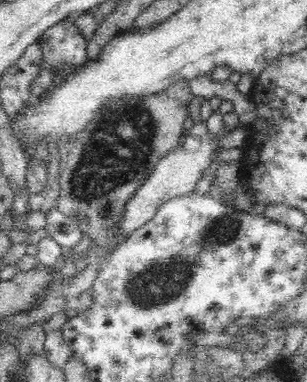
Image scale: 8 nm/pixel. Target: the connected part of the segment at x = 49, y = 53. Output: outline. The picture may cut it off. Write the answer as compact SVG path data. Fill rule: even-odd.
M71 17L47 29L41 41L42 65L38 77L30 85L30 94L36 97L53 85L59 66L78 67L89 61L87 41Z

